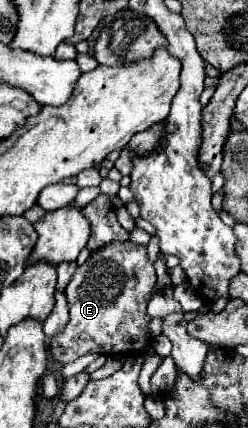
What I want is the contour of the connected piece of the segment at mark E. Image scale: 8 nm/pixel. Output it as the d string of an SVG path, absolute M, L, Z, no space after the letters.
M125 240L107 244L101 250L93 252L85 264L77 266L69 286L65 288L65 296L69 302L69 322L59 334L49 338L49 350L55 360L67 364L89 352L103 352L107 356L135 356L149 350L151 336L147 334L147 324L151 318L147 316L147 302L155 294L155 280L155 268L149 262L147 250L143 246Z

